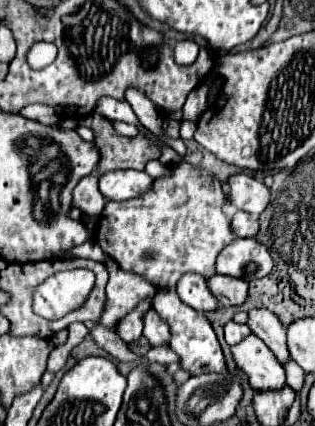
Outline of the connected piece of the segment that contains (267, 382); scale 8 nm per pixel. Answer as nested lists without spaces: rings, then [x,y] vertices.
[[[250,334],[240,344],[234,344],[232,354],[236,366],[246,372],[254,390],[278,388],[282,386],[282,382],[286,382],[282,364],[258,336]]]

